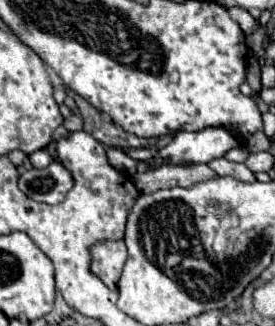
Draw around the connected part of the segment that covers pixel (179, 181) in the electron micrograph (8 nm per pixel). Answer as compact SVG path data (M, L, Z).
M197 164L197 166L159 166L151 172L145 174L135 174L133 176L133 184L137 186L137 190L141 194L151 194L163 188L189 188L197 182L205 182L209 178L215 178L217 174L205 166L205 164Z

